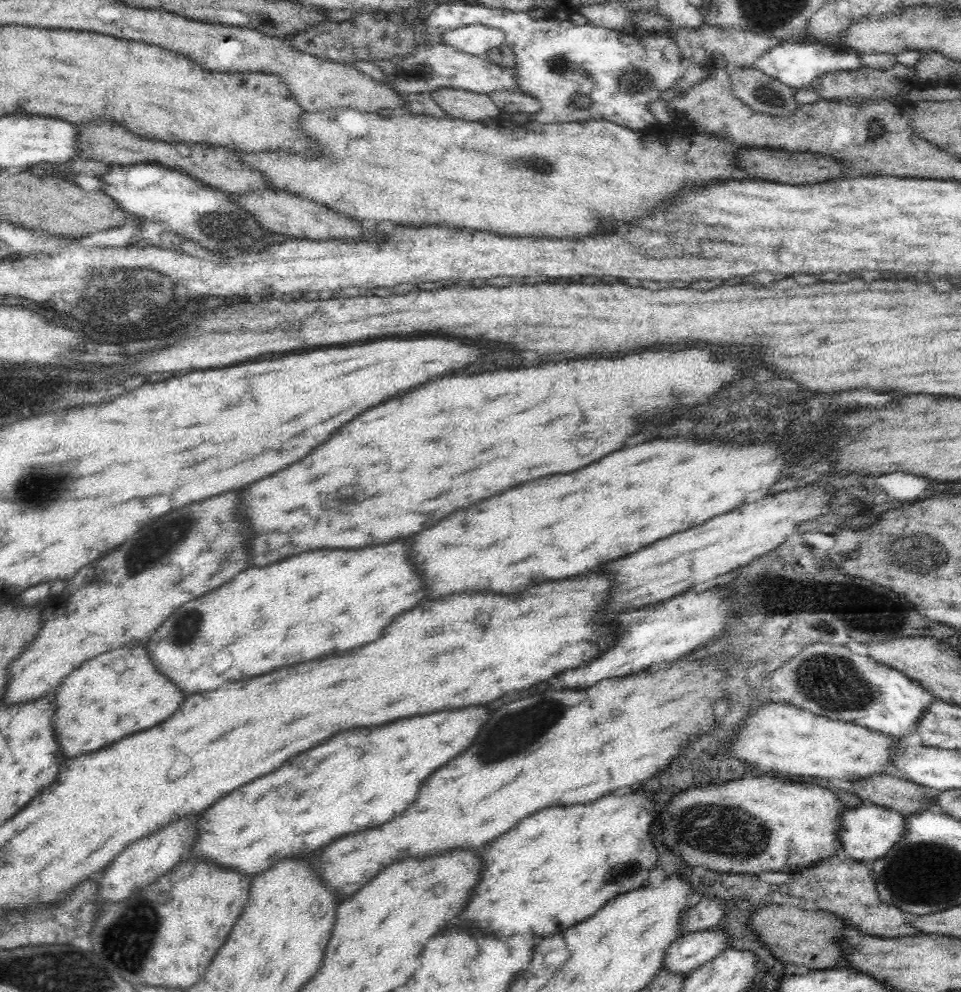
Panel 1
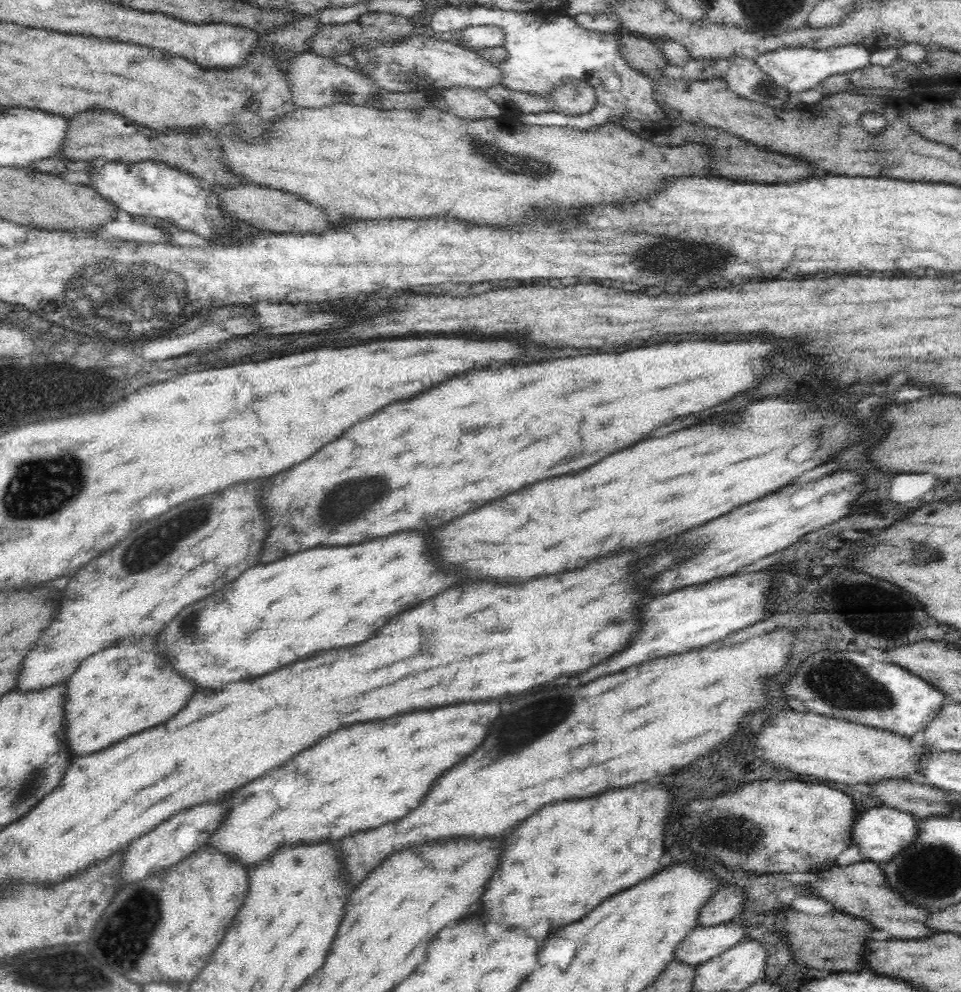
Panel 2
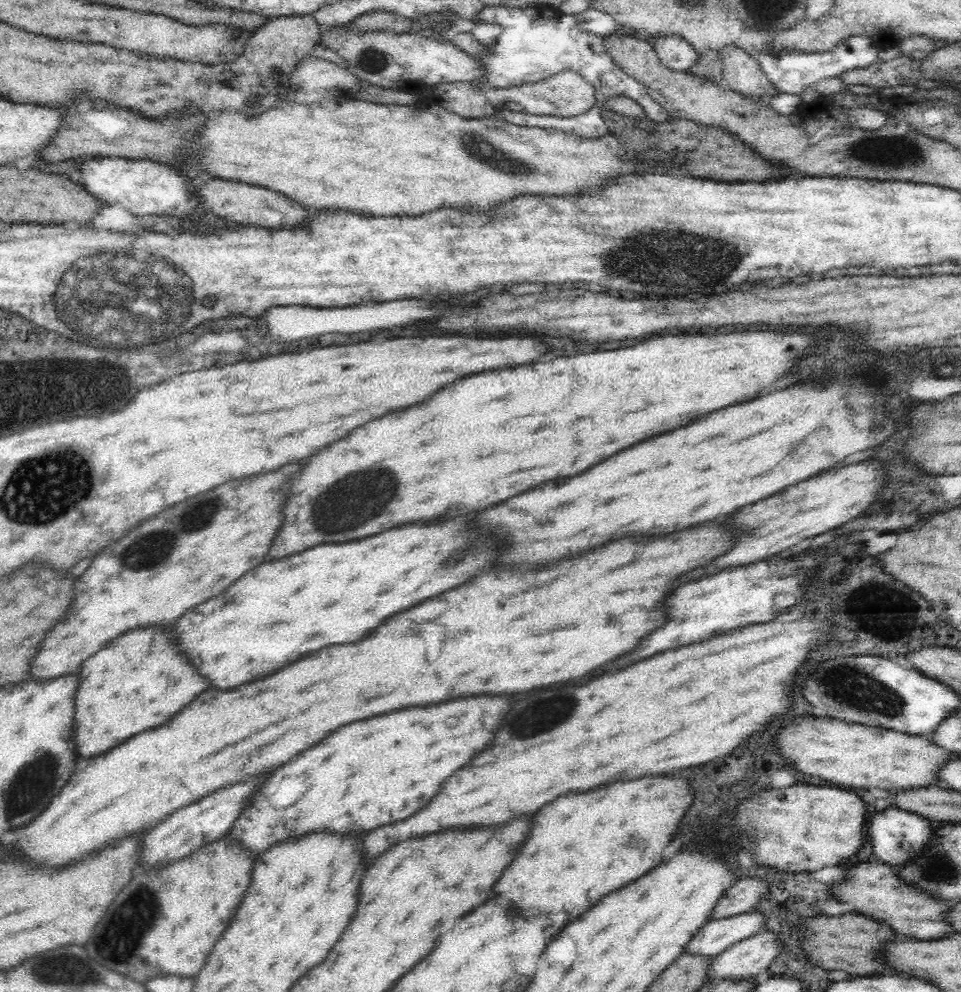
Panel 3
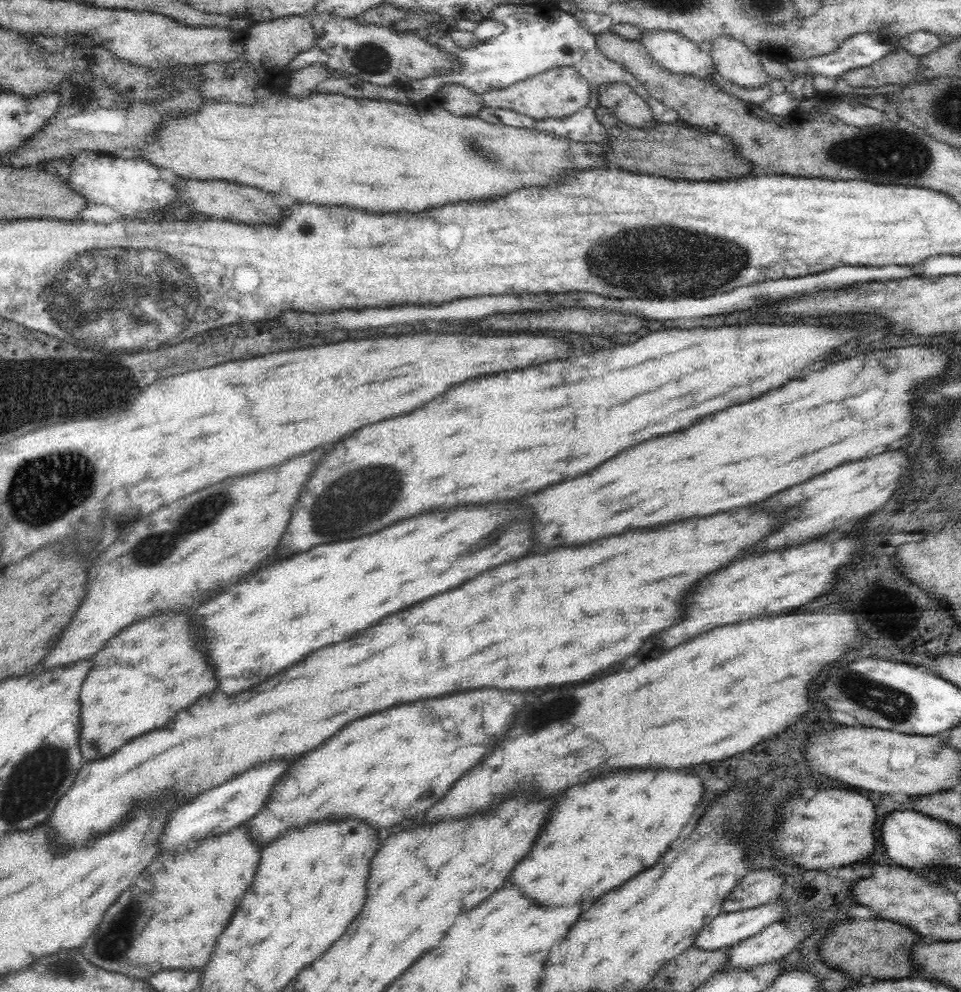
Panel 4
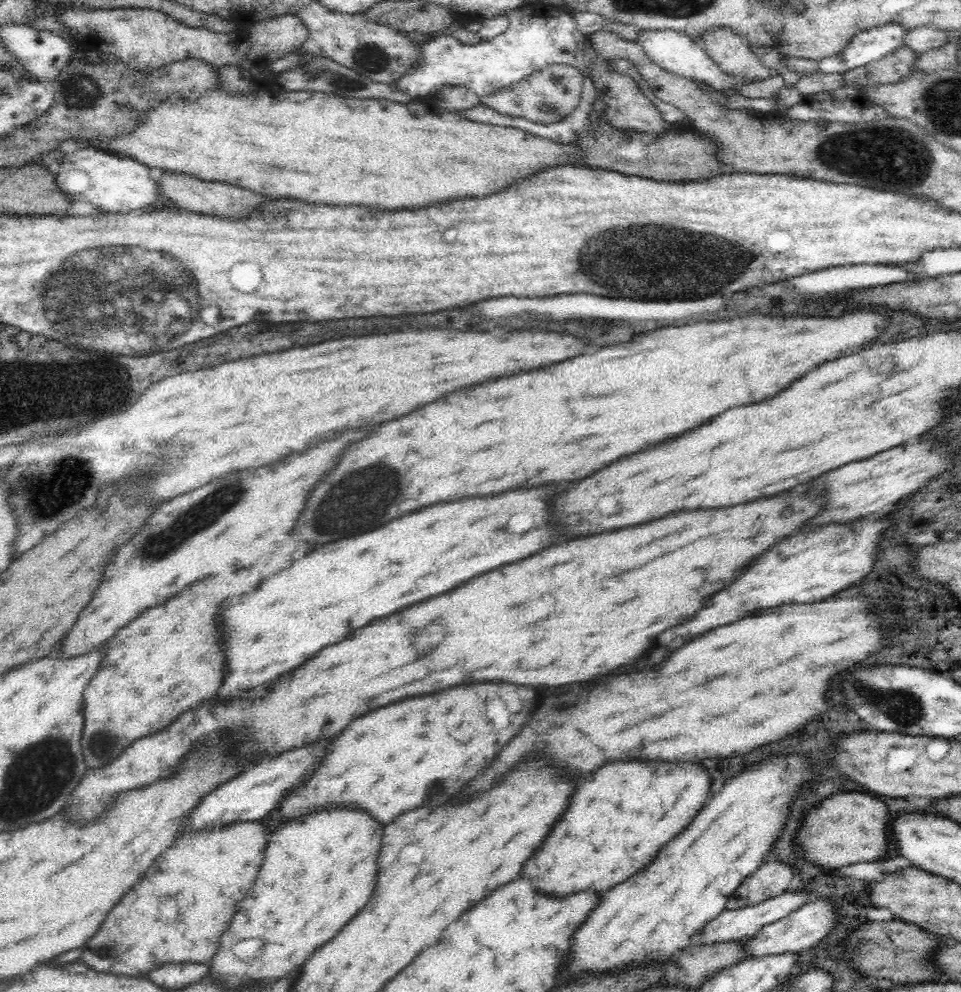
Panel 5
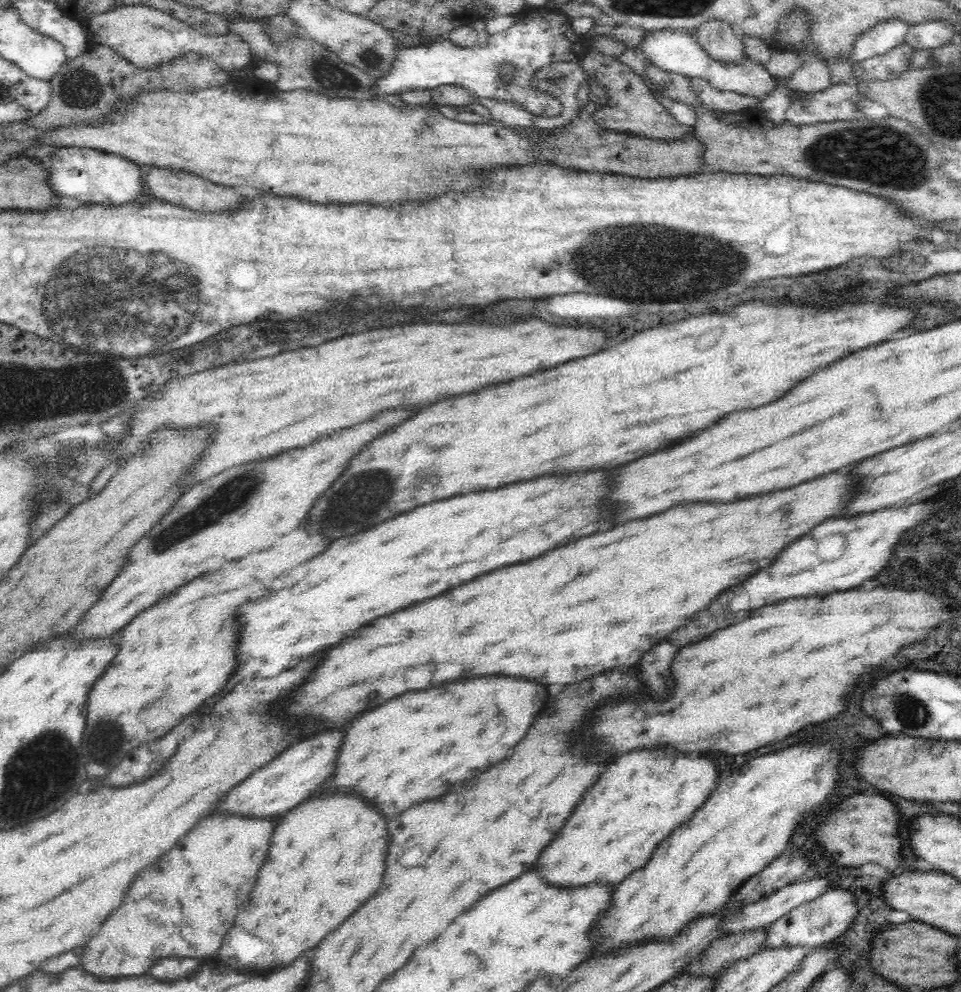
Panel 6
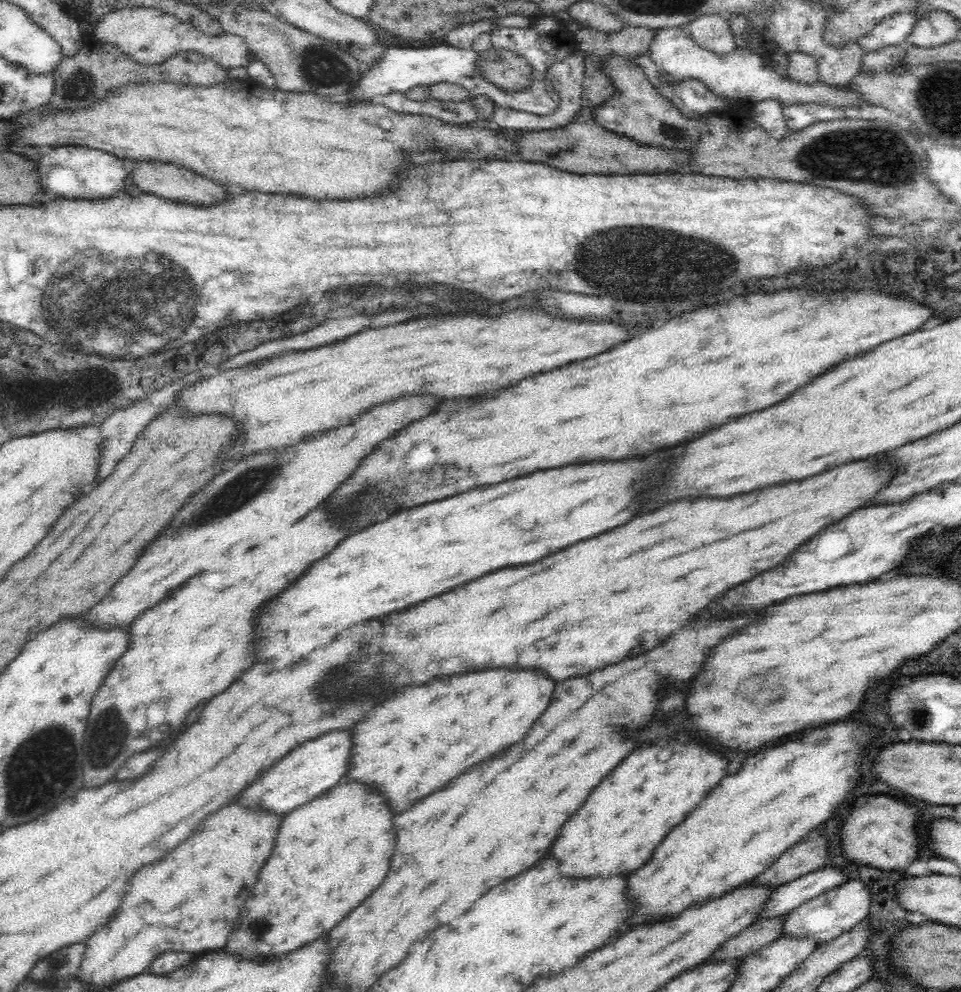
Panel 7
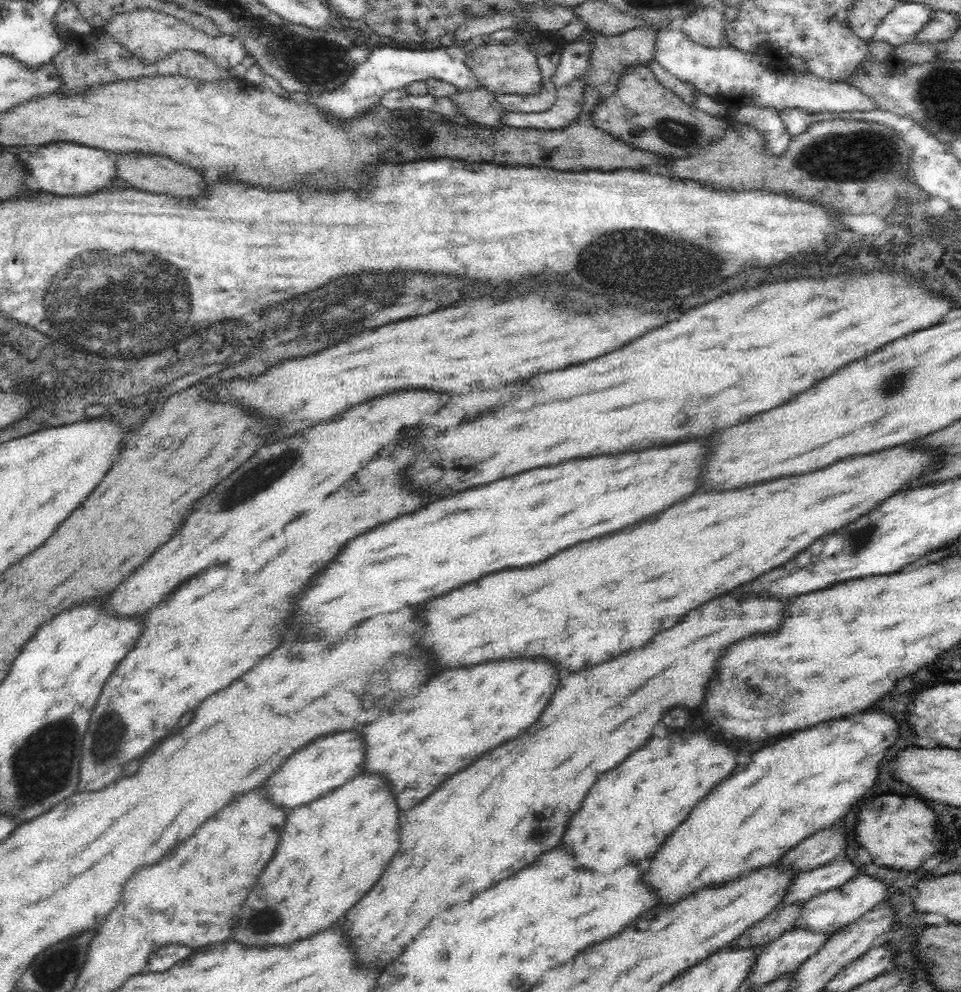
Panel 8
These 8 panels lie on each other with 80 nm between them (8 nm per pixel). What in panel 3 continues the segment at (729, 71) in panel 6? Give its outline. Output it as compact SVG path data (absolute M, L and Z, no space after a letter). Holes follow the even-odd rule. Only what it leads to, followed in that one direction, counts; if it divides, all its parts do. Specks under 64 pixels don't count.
M677 36L647 37L664 66L676 72L685 72L698 60L698 53L684 39Z

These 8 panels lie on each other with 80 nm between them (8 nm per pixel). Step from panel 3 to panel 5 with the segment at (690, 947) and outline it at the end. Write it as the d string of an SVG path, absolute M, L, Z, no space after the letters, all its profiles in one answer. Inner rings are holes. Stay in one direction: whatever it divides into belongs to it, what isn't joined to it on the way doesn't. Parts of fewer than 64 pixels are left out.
M788 889L781 895L775 896L762 904L757 906L746 907L736 910L725 910L719 914L712 922L709 922L702 928L696 941L702 945L715 945L725 942L744 941L752 938L761 928L767 924L772 924L785 916L788 916L792 911L798 907L802 907L808 900L808 893L806 891L792 891Z

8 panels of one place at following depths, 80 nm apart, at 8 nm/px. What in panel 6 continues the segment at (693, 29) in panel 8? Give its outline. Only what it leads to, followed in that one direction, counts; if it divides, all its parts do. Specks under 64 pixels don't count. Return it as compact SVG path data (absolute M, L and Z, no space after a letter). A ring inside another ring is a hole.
M719 20L705 22L693 32L699 45L714 59L726 65L737 65L750 59L737 30Z

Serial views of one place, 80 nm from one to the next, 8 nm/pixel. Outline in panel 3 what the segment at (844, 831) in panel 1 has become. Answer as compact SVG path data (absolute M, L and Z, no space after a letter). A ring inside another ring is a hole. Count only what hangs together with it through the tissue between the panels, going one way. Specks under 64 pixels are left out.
M891 806L867 816L863 838L870 842L873 858L892 864L892 866L898 866L898 864L908 862L914 854L922 852L922 848L930 844L932 825L929 819L923 819L910 811Z

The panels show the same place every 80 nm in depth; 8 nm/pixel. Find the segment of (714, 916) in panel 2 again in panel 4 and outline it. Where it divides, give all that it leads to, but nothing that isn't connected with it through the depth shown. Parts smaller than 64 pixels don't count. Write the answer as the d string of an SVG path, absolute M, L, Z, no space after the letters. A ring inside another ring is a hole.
M772 869L746 873L730 891L720 912L731 913L775 903L784 879Z

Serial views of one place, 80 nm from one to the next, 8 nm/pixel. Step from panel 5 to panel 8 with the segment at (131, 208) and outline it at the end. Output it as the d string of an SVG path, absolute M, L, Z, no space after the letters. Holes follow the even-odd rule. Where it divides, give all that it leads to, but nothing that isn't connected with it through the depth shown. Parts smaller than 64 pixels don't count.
M69 142L41 146L34 154L29 153L25 156L25 164L30 175L38 183L38 188L62 197L91 195L112 188L113 180L118 174L113 154Z

